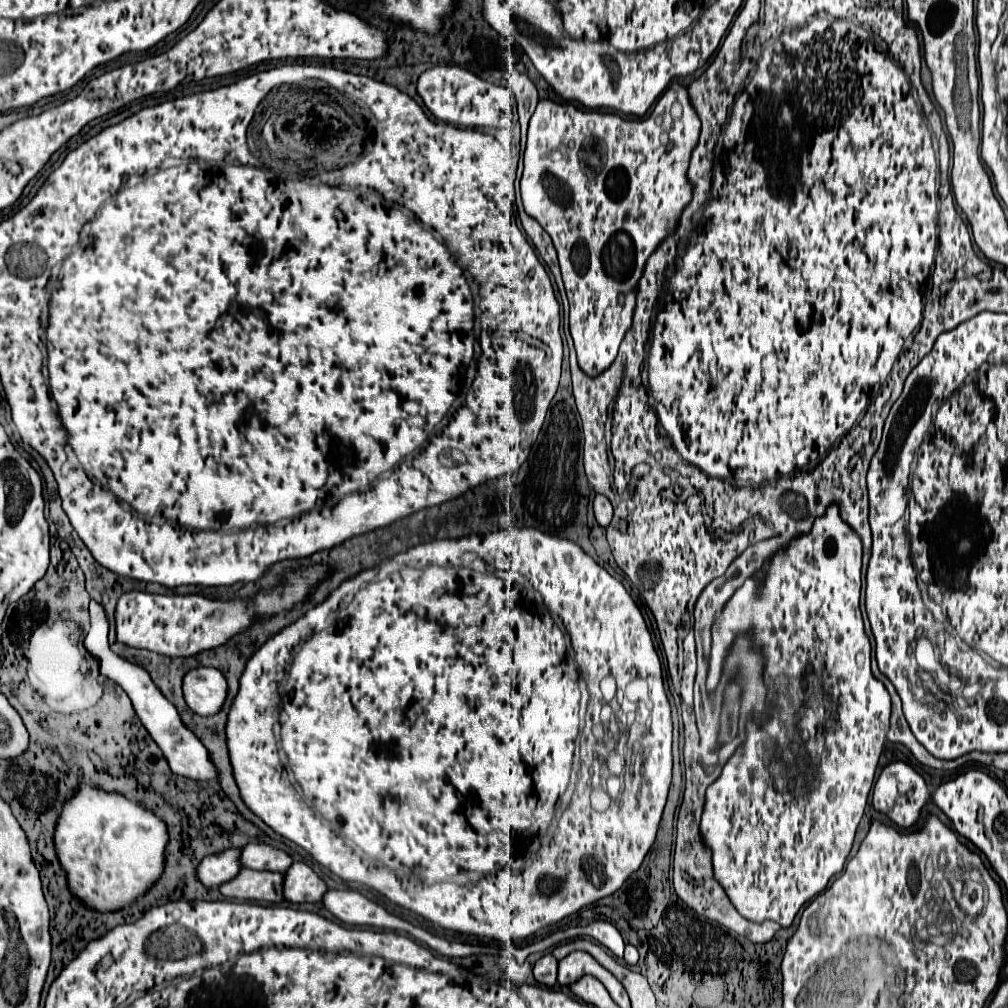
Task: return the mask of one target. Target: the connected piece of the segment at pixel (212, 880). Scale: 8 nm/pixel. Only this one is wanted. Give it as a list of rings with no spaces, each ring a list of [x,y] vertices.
[[[225,850],[211,854],[201,860],[197,866],[197,878],[205,888],[221,886],[227,880],[231,880],[241,868],[237,866],[237,854],[239,850]]]

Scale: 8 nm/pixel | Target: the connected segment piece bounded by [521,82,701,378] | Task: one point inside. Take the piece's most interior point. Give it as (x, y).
(584, 197)

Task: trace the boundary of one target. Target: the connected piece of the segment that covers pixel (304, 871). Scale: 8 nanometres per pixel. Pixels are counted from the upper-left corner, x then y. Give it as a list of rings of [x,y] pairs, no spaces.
[[[293,862],[293,866],[285,872],[283,896],[287,902],[303,904],[303,902],[319,902],[325,894],[325,882],[303,862]]]

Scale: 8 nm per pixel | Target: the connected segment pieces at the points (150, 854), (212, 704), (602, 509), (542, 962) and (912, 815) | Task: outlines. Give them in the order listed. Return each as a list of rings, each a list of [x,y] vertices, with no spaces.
[[[81,786],[65,804],[65,812],[57,822],[55,842],[61,866],[69,874],[69,886],[73,886],[77,898],[89,902],[95,910],[119,910],[147,892],[159,878],[167,828],[153,812],[129,802],[121,794]]]
[[[193,668],[183,678],[183,696],[187,706],[199,714],[217,714],[227,696],[227,682],[217,668]]]
[[[597,494],[595,500],[593,500],[593,512],[595,512],[595,518],[601,526],[607,526],[611,522],[611,516],[613,516],[613,508],[611,508],[611,502],[607,500],[607,496],[601,496]]]
[[[545,954],[539,958],[533,966],[533,976],[543,986],[555,986],[557,984],[557,960],[551,954]]]
[[[905,762],[887,764],[873,788],[875,810],[887,814],[901,828],[917,822],[919,810],[927,800],[929,790],[924,778]]]

